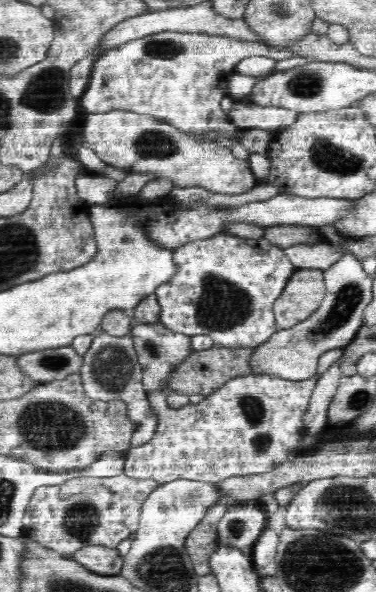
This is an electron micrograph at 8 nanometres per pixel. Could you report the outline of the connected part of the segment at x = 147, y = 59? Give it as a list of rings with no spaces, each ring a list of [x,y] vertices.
[[[163,31],[149,34],[101,53],[93,62],[91,78],[87,90],[79,99],[79,104],[82,104],[87,113],[97,114],[119,109],[152,116],[180,131],[195,132],[195,134],[223,132],[232,137],[238,134],[237,126],[229,122],[229,115],[221,110],[221,99],[228,95],[227,84],[237,63],[253,55],[265,56],[276,61],[300,57],[294,56],[292,52],[267,49],[253,41],[239,41],[238,38],[217,36],[214,33]]]

